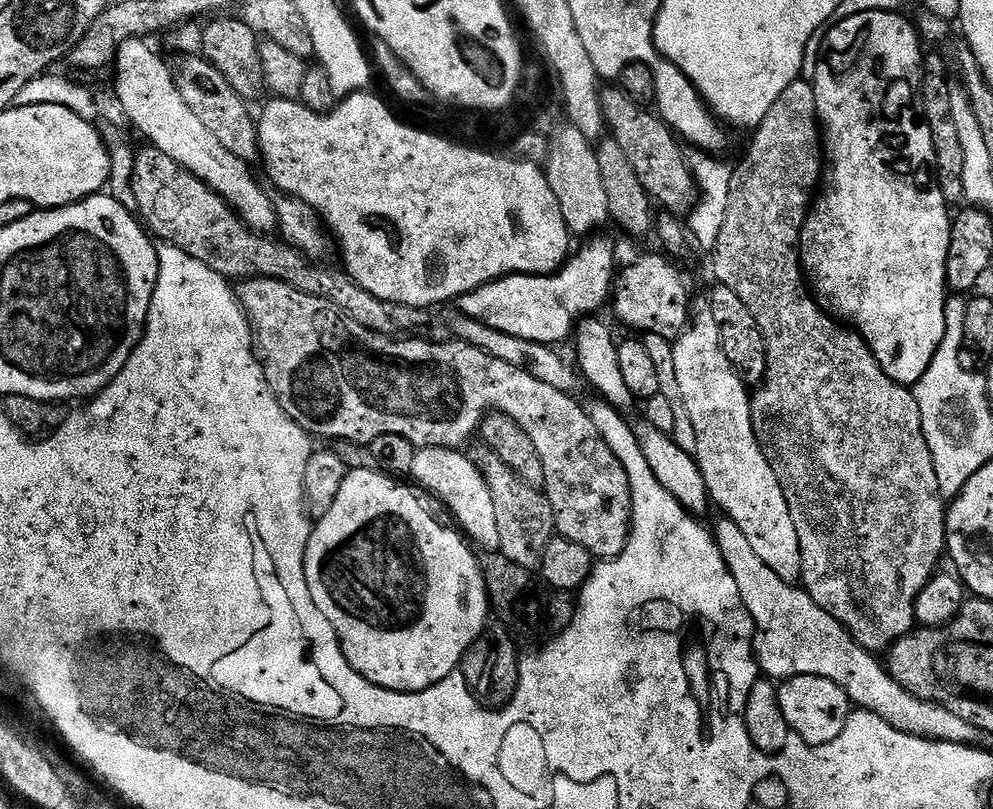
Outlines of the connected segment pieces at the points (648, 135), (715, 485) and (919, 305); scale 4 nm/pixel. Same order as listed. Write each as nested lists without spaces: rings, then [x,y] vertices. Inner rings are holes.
[[[604,86],[600,90],[600,105],[604,111],[604,123],[611,139],[622,146],[626,158],[630,158],[630,166],[634,166],[634,174],[638,174],[638,182],[648,191],[649,196],[657,205],[664,207],[663,211],[668,214],[691,213],[696,207],[698,199],[698,189],[696,187],[696,178],[692,170],[689,157],[684,157],[681,141],[675,132],[664,123],[663,119],[651,107],[634,102],[630,94],[626,94],[619,86]]]
[[[711,310],[697,311],[689,327],[674,341],[674,378],[678,378],[678,390],[686,402],[686,414],[694,422],[694,434],[698,434],[698,450],[694,453],[700,473],[706,482],[711,503],[721,508],[723,515],[733,520],[746,534],[746,542],[754,554],[778,574],[787,584],[796,584],[802,577],[802,550],[798,542],[798,530],[794,530],[794,518],[790,518],[790,506],[786,494],[778,482],[778,474],[770,466],[764,447],[758,442],[752,421],[752,398],[740,375],[730,366],[722,350],[718,322],[714,322]]]
[[[896,10],[854,14],[843,20],[838,26],[834,26],[830,30],[830,38],[826,38],[822,62],[818,62],[818,70],[810,83],[816,99],[816,115],[822,129],[822,140],[826,145],[826,184],[828,180],[828,189],[824,193],[822,193],[823,191],[819,193],[814,207],[804,218],[804,228],[800,231],[798,251],[803,271],[810,277],[810,284],[815,295],[829,309],[837,308],[841,316],[839,319],[863,336],[865,342],[868,343],[868,349],[872,351],[874,358],[881,364],[882,370],[889,378],[898,384],[914,386],[920,381],[922,374],[926,374],[926,370],[946,334],[946,310],[944,306],[946,303],[948,251],[952,241],[953,217],[948,216],[950,205],[944,201],[942,190],[936,185],[934,142],[928,129],[928,121],[922,115],[920,78],[925,58],[925,53],[920,52],[922,37],[917,25],[913,21],[911,24],[906,17],[899,16],[900,14]]]

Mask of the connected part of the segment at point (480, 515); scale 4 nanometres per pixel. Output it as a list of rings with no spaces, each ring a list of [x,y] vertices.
[[[455,448],[419,449],[411,457],[414,462],[411,479],[416,479],[426,491],[433,492],[452,511],[453,518],[457,520],[455,523],[473,545],[481,544],[484,550],[499,549],[494,498],[485,480],[485,473],[480,468],[476,469],[475,462],[467,460],[462,453]]]

